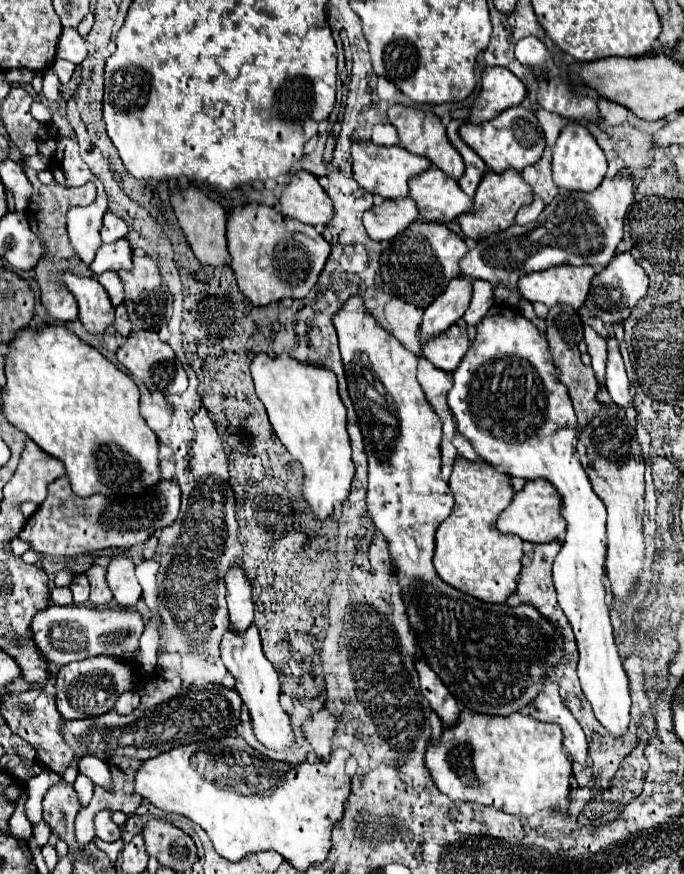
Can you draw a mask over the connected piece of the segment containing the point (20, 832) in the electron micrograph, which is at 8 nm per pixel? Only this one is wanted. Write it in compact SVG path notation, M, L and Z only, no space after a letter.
M22 793L22 799L18 801L18 805L14 809L14 815L10 817L10 833L16 839L24 839L26 841L32 835L32 825L30 825L30 821L24 815L24 801L26 801L26 793Z

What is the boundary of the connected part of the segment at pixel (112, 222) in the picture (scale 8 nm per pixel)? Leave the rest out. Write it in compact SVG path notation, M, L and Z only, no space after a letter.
M108 211L108 213L104 215L104 223L102 223L100 233L102 233L102 241L104 241L104 243L112 243L112 241L116 241L116 239L120 239L120 237L126 237L128 227L126 227L126 223L124 223L120 217L116 217L114 213Z

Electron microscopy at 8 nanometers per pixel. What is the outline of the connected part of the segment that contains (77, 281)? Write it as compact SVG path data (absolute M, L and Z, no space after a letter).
M64 271L60 281L76 297L80 321L86 331L104 333L114 321L114 307L102 285L94 277L78 277L70 271Z

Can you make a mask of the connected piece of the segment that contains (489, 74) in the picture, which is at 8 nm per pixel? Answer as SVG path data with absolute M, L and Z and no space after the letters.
M488 67L482 73L482 89L470 107L470 123L484 123L498 113L516 107L524 101L524 83L504 67Z

